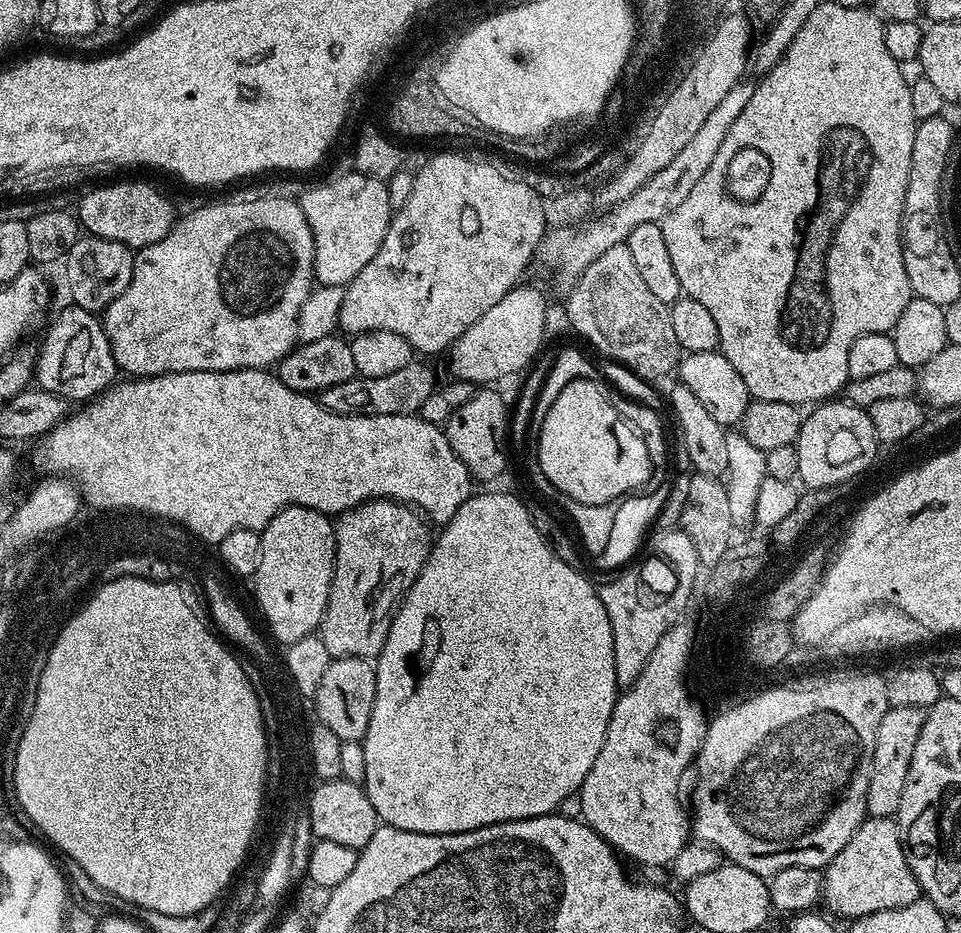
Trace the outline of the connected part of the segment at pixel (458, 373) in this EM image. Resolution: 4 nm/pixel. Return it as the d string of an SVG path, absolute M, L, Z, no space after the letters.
M526 284L512 288L452 345L451 375L475 384L492 384L507 375L521 373L520 370L529 364L542 344L547 308L546 298L540 289Z

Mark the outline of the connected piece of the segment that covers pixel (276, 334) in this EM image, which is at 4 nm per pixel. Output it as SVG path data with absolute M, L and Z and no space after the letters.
M260 196L257 200L220 200L217 204L204 204L201 208L186 213L181 220L179 217L173 223L166 238L139 249L135 253L130 286L126 286L126 290L122 290L122 294L118 294L118 298L114 298L114 302L110 302L110 306L102 313L106 338L112 347L117 369L129 377L139 378L141 376L161 376L167 372L193 372L194 370L206 370L207 372L225 372L243 368L268 370L279 365L280 361L298 343L299 312L314 289L313 262L314 238L310 226L306 222L306 214L302 214L299 203L295 199L287 200L284 196Z

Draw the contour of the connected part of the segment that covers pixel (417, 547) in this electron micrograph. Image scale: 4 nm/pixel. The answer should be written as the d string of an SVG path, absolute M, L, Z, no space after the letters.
M368 500L339 513L334 527L336 561L332 567L332 585L318 634L322 642L326 642L326 650L334 658L353 656L372 660L380 655L386 634L392 625L393 613L400 607L401 600L427 562L434 540L431 535L428 537L429 525L425 517L417 509L399 504L397 500Z

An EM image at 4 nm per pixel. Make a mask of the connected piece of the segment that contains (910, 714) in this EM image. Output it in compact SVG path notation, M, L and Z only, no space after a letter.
M914 706L889 707L888 712L882 714L882 722L878 722L878 734L874 734L872 773L866 794L868 816L895 817L898 802L902 798L902 786L906 784L910 758L914 756L914 745L918 742L918 734L922 732L925 715L925 709Z

